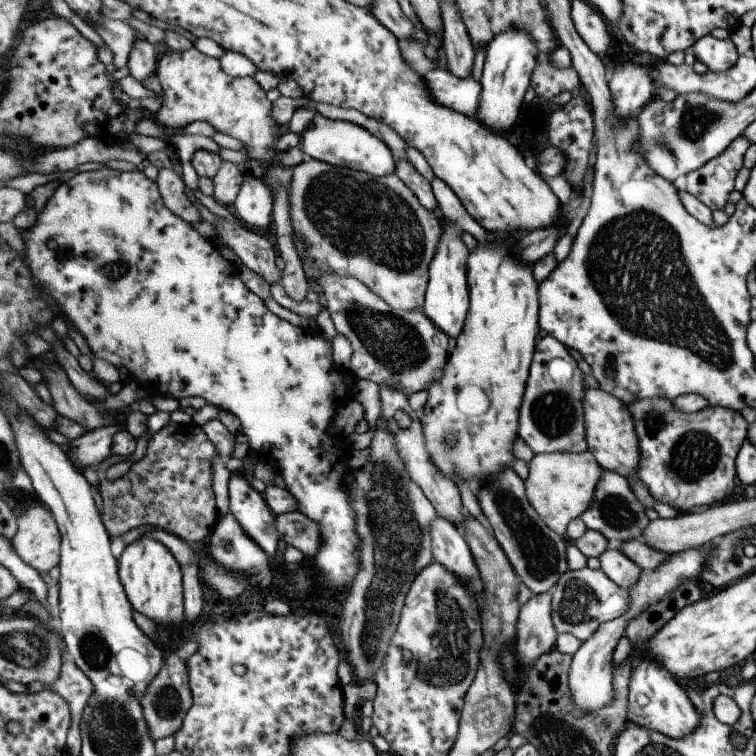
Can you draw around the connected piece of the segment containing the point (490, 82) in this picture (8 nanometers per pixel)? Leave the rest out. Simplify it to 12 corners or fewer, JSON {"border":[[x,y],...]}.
{"border":[[525,28],[493,38],[478,120],[511,130],[540,46]]}

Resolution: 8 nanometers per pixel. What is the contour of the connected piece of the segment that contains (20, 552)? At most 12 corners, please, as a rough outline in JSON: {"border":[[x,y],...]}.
{"border":[[45,506],[18,518],[13,547],[39,573],[61,561],[61,532]]}

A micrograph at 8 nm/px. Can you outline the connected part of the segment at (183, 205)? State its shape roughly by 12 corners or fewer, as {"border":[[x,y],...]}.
{"border":[[173,168],[161,169],[155,182],[171,214],[190,224],[202,221]]}

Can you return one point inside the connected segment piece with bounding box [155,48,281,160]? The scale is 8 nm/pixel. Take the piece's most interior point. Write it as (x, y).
(195, 87)

